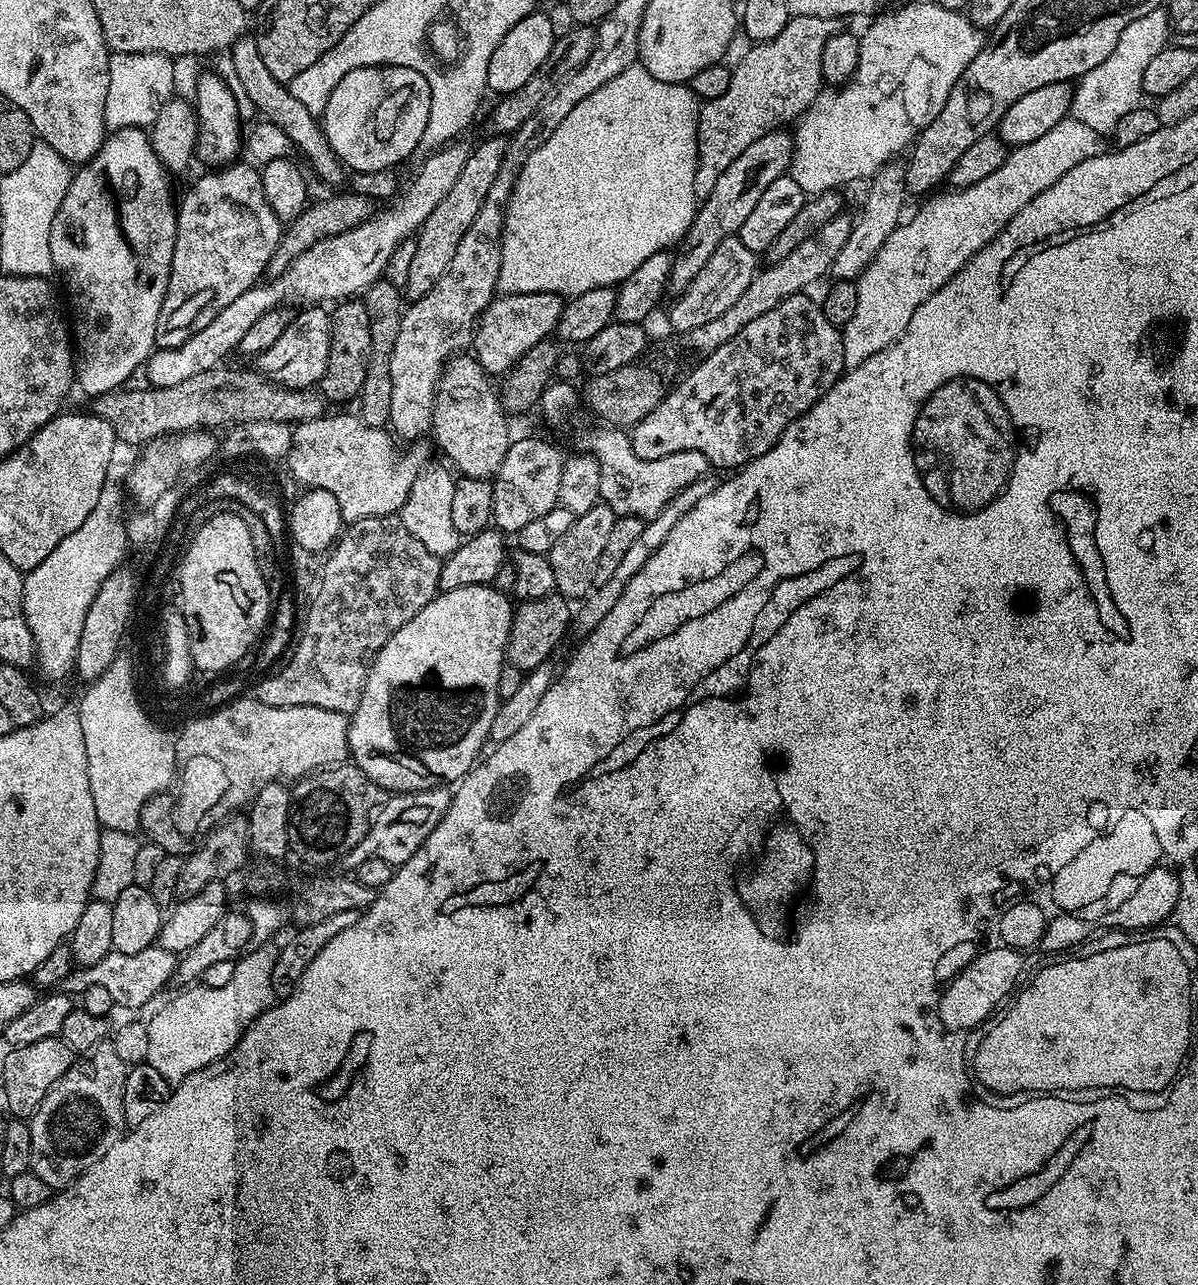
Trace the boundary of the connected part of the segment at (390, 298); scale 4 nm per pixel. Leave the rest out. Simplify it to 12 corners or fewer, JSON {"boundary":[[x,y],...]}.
{"boundary":[[379,279],[362,293],[372,361],[358,397],[366,426],[390,418],[390,354],[406,307]]}

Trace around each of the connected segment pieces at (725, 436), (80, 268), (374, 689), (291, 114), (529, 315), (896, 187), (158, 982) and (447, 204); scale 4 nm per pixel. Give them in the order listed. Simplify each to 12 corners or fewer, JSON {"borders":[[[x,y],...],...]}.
{"borders":[[[808,294],[705,355],[634,454],[739,470],[846,371]],[[143,128],[73,175],[50,226],[75,383],[156,348],[178,208]],[[437,594],[350,713],[385,793],[455,785],[502,703],[513,601]],[[255,35],[230,49],[235,73],[260,116],[308,159],[320,180],[346,169],[318,118],[274,78]],[[557,292],[497,295],[470,345],[488,374],[507,374],[555,333]],[[905,163],[871,177],[864,209],[833,258],[833,281],[859,281],[902,222]],[[159,946],[77,967],[68,994],[103,986],[113,1005],[148,1004],[176,973]],[[508,141],[473,147],[416,232],[403,291],[422,298],[470,230]]]}

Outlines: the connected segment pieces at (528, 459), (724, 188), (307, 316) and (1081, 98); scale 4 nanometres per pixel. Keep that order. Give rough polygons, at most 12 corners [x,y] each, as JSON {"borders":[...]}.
{"borders":[[[513,439],[492,480],[505,534],[557,508],[565,459],[548,440]],[[791,131],[767,132],[726,166],[675,249],[668,287],[694,282],[791,169]],[[297,311],[255,357],[255,371],[283,388],[312,388],[326,374],[332,318]],[[1163,7],[1134,18],[1081,76],[1071,119],[1110,134],[1142,100],[1142,70],[1169,43]]]}

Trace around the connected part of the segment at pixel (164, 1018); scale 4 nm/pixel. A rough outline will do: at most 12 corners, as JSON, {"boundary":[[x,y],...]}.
{"boundary":[[272,942],[226,986],[185,987],[147,1017],[169,1086],[222,1058],[272,1007]]}

